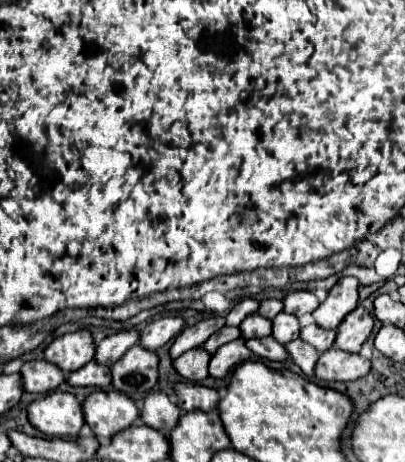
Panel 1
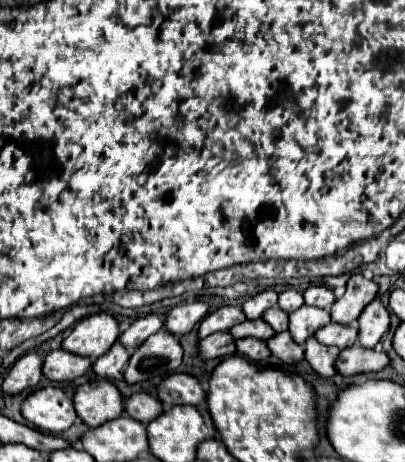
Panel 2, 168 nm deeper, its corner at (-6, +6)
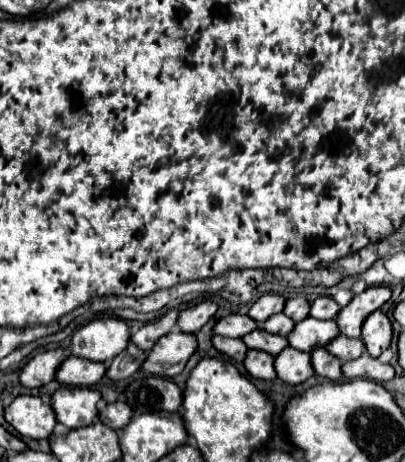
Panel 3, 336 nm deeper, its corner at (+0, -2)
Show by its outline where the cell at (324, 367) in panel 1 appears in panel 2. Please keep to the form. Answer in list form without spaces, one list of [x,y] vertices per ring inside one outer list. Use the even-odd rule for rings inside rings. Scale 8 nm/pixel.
[[[361,344],[345,348],[337,358],[337,372],[343,376],[355,376],[361,372],[379,372],[389,364],[385,352],[367,350]]]

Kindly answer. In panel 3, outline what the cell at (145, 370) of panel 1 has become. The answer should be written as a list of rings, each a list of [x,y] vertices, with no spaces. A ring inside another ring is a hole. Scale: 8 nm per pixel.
[[[171,330],[161,336],[155,346],[147,352],[145,362],[141,364],[141,372],[149,376],[165,376],[173,378],[183,372],[189,356],[195,352],[195,336],[183,334],[179,330]]]

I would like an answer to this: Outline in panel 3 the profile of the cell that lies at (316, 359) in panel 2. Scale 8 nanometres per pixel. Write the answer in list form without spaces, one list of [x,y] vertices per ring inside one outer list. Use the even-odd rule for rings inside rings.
[[[315,348],[311,352],[311,366],[319,378],[325,378],[331,382],[341,378],[341,360],[329,354],[325,348]]]

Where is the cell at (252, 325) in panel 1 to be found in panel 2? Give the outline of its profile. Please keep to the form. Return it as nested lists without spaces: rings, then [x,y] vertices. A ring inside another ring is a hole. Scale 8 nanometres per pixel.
[[[273,306],[265,312],[263,320],[267,320],[267,324],[275,330],[275,332],[285,332],[289,326],[289,314],[283,312],[279,306]]]

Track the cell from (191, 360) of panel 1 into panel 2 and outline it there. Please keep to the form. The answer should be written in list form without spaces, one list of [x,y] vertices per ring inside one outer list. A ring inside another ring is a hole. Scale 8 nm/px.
[[[215,332],[199,342],[201,358],[223,358],[235,354],[235,338],[229,332]]]

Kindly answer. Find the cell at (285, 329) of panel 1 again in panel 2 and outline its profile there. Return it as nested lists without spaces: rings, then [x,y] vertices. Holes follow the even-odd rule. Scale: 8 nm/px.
[[[301,306],[299,310],[289,314],[289,332],[297,344],[305,344],[319,328],[331,322],[329,310],[321,310],[315,306]]]

